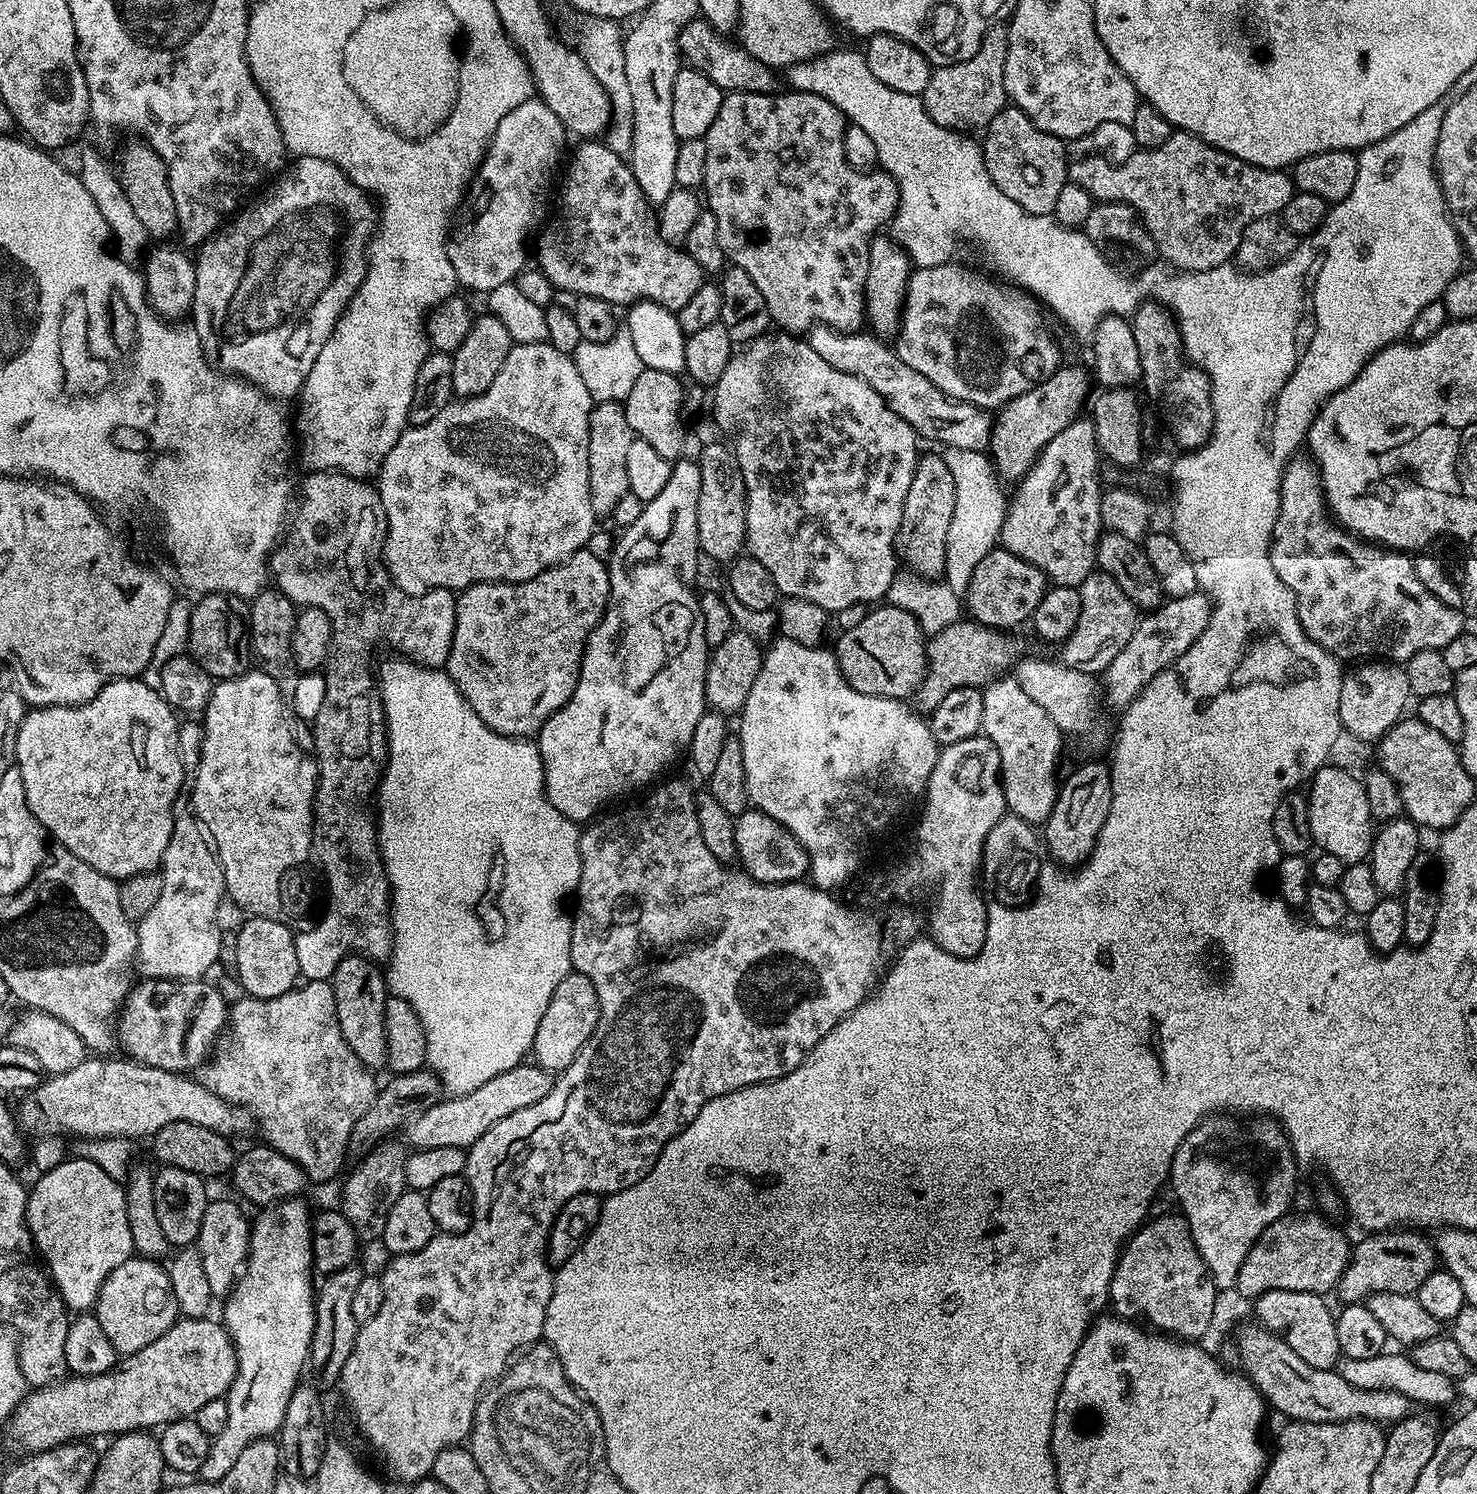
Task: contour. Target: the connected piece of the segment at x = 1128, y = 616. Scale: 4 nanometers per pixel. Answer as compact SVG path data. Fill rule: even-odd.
M1093 570L1080 583L1079 592L1081 613L1073 632L1059 649L1059 659L1067 668L1100 674L1114 662L1114 658L1118 658L1118 654L1122 654L1122 646L1130 642L1138 623L1138 609L1126 594L1122 594L1122 586L1114 582L1109 572Z

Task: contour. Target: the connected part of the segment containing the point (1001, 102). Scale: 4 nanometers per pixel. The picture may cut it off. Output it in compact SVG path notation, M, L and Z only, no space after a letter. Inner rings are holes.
M993 23L988 33L982 38L980 49L970 58L957 64L933 67L930 82L926 82L926 90L922 99L930 118L938 122L938 126L953 130L983 130L1009 103L1004 67L1006 66L1006 50L1008 49L1008 30L1003 23Z

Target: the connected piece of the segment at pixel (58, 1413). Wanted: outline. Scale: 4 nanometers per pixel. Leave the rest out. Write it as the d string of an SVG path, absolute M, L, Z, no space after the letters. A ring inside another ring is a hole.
M187 1318L177 1319L176 1324L170 1330L166 1330L166 1334L162 1334L162 1338L157 1338L156 1341L150 1342L150 1346L146 1346L142 1350L138 1350L134 1354L130 1354L129 1356L124 1356L123 1359L117 1363L115 1368L111 1368L109 1372L103 1372L102 1374L98 1374L97 1376L74 1376L69 1375L67 1378L63 1380L58 1380L54 1384L47 1384L46 1386L42 1386L41 1388L33 1388L31 1391L25 1395L23 1402L21 1402L17 1408L12 1411L12 1416L9 1418L7 1424L3 1425L2 1432L4 1432L4 1436L8 1439L8 1444L13 1448L14 1451L20 1452L19 1454L35 1454L38 1452L49 1452L51 1448L56 1448L59 1444L67 1444L69 1442L79 1441L81 1438L88 1438L84 1436L108 1436L111 1437L113 1434L119 1434L122 1432L139 1432L141 1430L156 1430L165 1424L172 1424L176 1420L187 1420L189 1418L195 1417L196 1412L198 1410L202 1410L202 1406L206 1406L206 1402L214 1402L215 1400L227 1397L228 1391L230 1390L230 1386L234 1382L234 1378L236 1377L236 1346L233 1344L232 1340L228 1336L228 1332L225 1330L223 1323L217 1322L216 1324L212 1321L212 1318L205 1318L202 1320L189 1320Z

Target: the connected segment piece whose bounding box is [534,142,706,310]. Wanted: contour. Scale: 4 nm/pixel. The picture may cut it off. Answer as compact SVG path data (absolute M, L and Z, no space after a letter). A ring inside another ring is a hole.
M584 142L580 149L572 156L572 161L568 164L568 177L564 180L564 189L560 192L560 201L556 204L556 213L543 225L544 233L540 236L540 241L534 244L534 260L536 256L535 267L542 273L546 279L552 283L553 289L564 292L573 292L573 297L589 296L590 298L602 298L606 302L610 302L614 306L631 306L640 300L653 300L662 306L679 310L682 306L686 306L686 302L690 302L691 296L706 282L706 274L702 270L702 266L698 266L698 262L694 262L692 255L684 251L683 247L668 244L662 238L660 226L657 217L654 215L653 209L650 207L648 199L642 194L642 186L638 186L638 182L634 178L629 161L625 157L619 156L614 150L608 148L604 142Z

